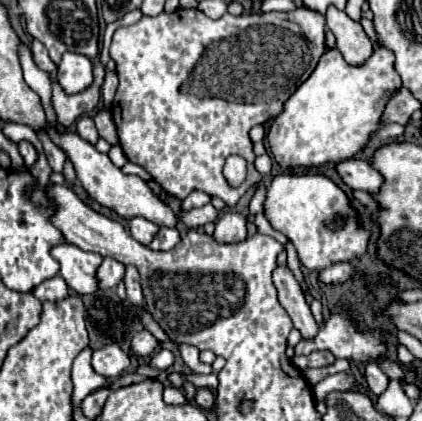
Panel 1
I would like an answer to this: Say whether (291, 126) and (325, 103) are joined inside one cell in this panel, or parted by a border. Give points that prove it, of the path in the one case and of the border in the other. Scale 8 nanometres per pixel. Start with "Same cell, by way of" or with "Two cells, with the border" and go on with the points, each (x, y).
Same cell, by way of (308, 117)

